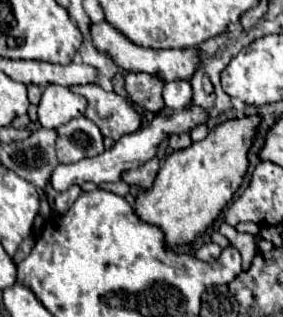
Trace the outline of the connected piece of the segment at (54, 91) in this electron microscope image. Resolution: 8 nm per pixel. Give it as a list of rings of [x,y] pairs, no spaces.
[[[48,85],[42,93],[40,105],[38,105],[38,119],[42,127],[56,129],[70,119],[82,117],[86,109],[84,97],[72,93],[68,87],[62,85]]]

